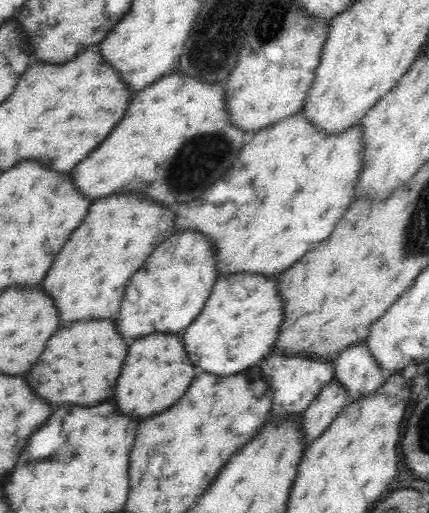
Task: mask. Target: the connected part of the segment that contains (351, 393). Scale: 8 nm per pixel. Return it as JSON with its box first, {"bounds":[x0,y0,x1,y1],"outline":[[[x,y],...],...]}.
{"bounds":[333,341,386,403],"outline":[[[365,341],[343,350],[333,362],[333,368],[333,379],[347,391],[348,403],[368,397],[384,385],[386,375],[369,353]]]}

